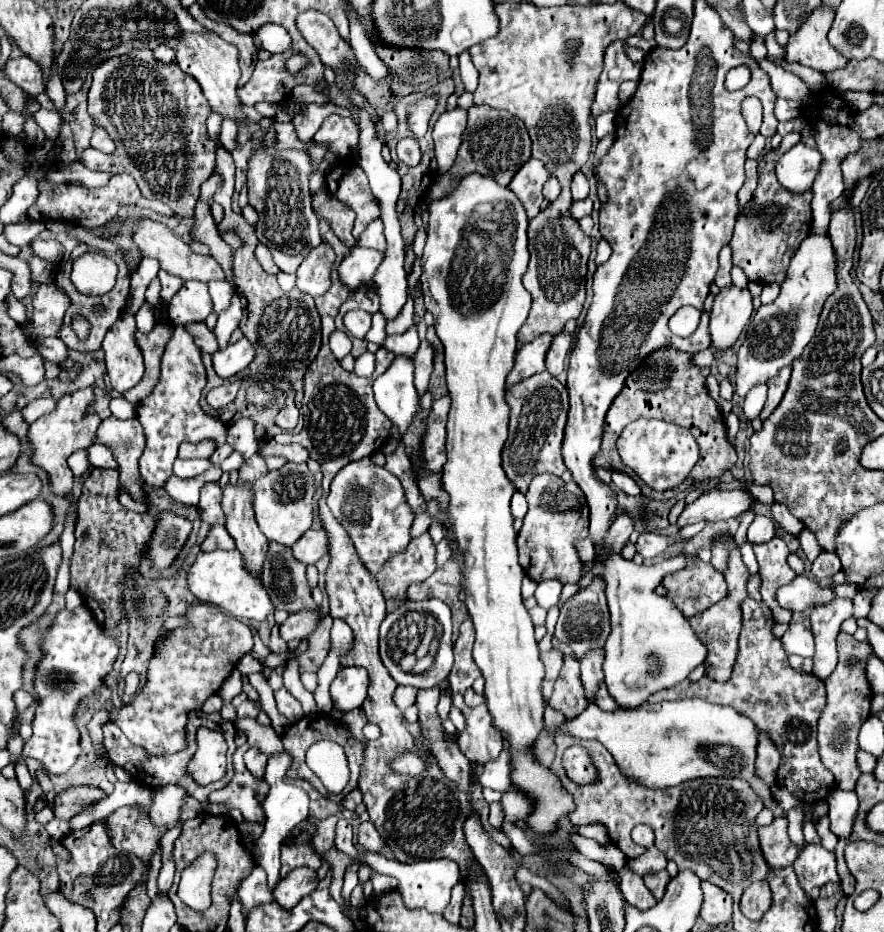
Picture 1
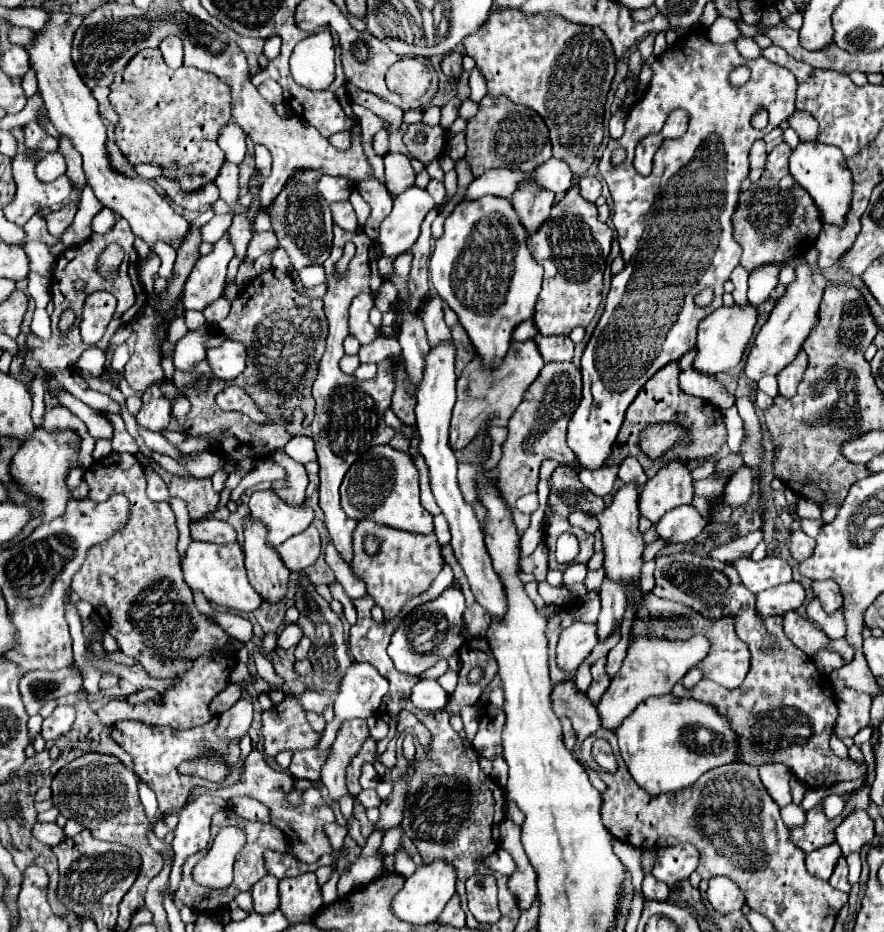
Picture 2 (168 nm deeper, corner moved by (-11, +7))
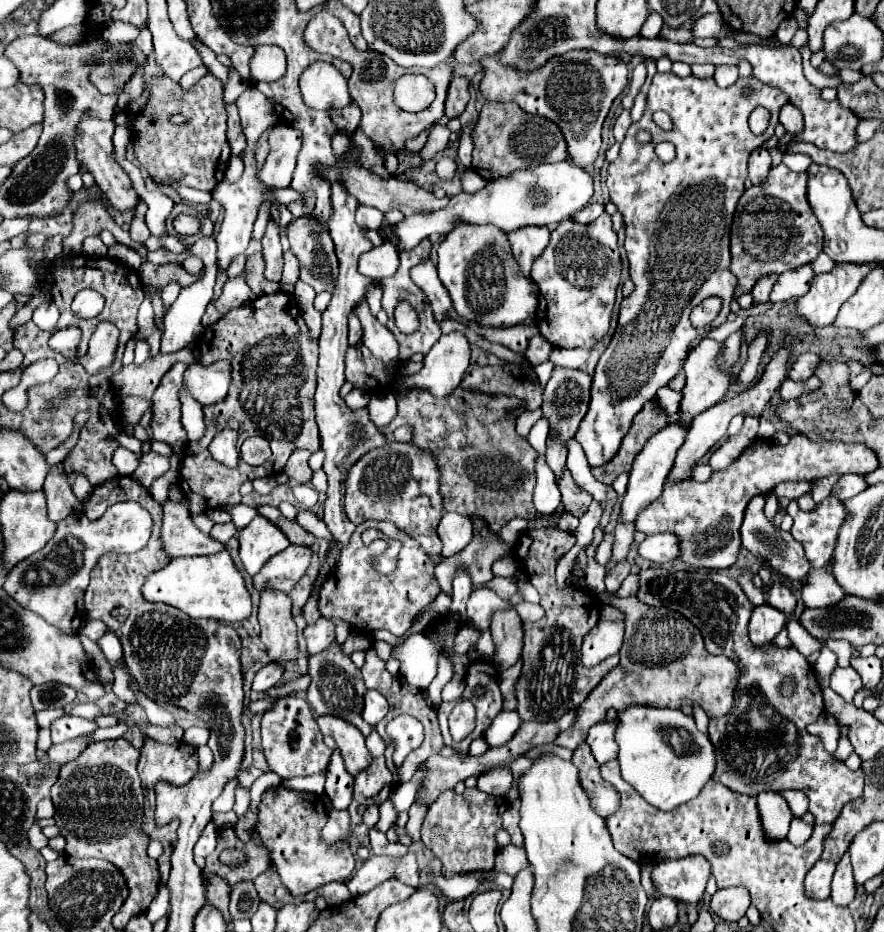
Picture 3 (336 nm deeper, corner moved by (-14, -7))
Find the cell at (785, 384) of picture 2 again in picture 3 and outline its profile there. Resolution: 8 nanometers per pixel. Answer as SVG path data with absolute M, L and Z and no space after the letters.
M812 353L800 355L796 359L792 371L790 371L790 379L794 379L794 381L806 381L814 373L814 369L818 367L818 363L820 363L818 355L812 355Z

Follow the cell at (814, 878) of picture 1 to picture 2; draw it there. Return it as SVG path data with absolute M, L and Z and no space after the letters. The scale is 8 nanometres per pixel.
M837 843L815 849L807 855L807 871L819 879L829 879L837 861L841 859L841 847Z

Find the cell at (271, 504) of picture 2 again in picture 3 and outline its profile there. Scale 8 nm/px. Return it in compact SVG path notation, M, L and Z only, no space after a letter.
M256 515L250 525L240 531L238 543L240 561L248 575L256 575L272 555L280 553L290 545L286 535L260 515Z

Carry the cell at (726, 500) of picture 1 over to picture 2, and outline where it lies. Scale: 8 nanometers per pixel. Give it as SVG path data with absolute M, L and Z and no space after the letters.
M681 505L677 509L667 511L659 523L657 533L663 539L671 539L673 543L685 543L695 539L703 531L703 519L693 505Z

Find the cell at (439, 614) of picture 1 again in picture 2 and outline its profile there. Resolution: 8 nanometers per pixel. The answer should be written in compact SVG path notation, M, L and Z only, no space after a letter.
M455 587L445 589L437 599L421 603L413 611L409 611L401 621L397 621L397 629L387 649L395 667L409 675L421 675L437 661L457 657L463 645L463 637L461 637L463 611L465 611L465 599L461 589Z

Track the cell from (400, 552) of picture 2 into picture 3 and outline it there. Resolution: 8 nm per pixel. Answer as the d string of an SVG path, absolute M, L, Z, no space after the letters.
M374 521L372 525L378 527L384 535L402 541L396 569L390 575L380 575L372 567L372 559L370 559L372 551L368 551L368 547L362 545L362 539L360 539L362 531L368 527L358 525L348 545L342 547L338 565L334 567L334 571L330 571L330 575L326 577L326 581L322 583L318 591L318 607L322 617L342 619L348 623L350 631L374 633L378 629L388 629L392 635L404 637L412 625L412 617L422 607L430 605L440 593L440 587L434 577L434 563L424 553L424 549L414 539L410 539L404 531L400 531L394 523Z

